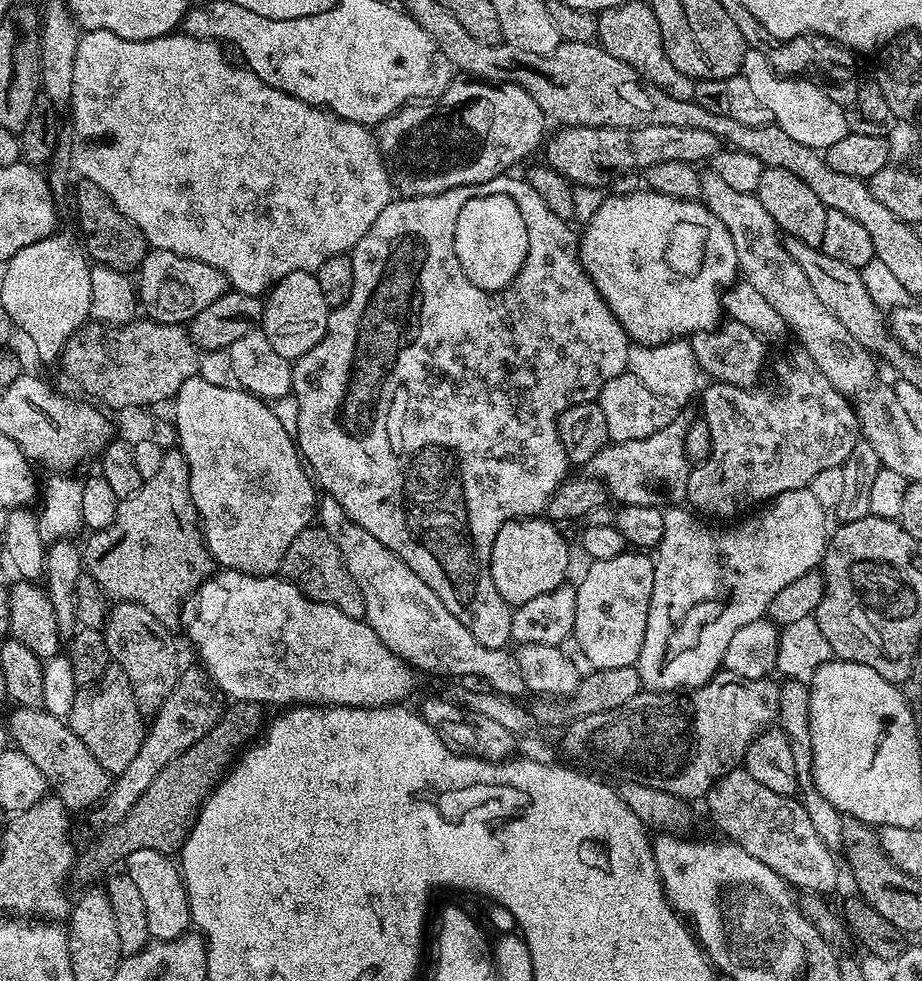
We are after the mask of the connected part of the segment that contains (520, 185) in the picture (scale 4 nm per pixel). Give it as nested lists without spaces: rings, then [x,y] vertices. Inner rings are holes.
[[[512,174],[495,176],[490,182],[462,186],[461,188],[446,190],[442,194],[434,194],[433,196],[410,196],[393,199],[392,203],[386,206],[386,210],[382,210],[382,214],[378,214],[378,218],[374,218],[374,226],[370,226],[370,230],[366,230],[366,234],[362,234],[362,238],[356,243],[356,247],[350,253],[352,265],[354,266],[354,290],[350,290],[350,298],[342,306],[329,311],[328,333],[322,338],[322,342],[318,342],[318,346],[314,346],[314,350],[310,350],[305,356],[301,356],[299,360],[292,364],[291,395],[295,396],[298,402],[298,430],[294,439],[299,447],[301,457],[306,461],[307,467],[314,477],[315,483],[327,495],[333,496],[338,502],[338,506],[342,506],[342,510],[346,510],[346,514],[350,514],[350,518],[354,522],[358,522],[358,526],[362,526],[362,530],[370,530],[370,534],[374,534],[374,538],[378,538],[378,542],[382,542],[382,546],[386,546],[394,554],[398,554],[398,558],[402,558],[402,562],[406,562],[406,566],[410,566],[410,570],[414,570],[414,574],[418,574],[418,578],[422,578],[422,582],[426,582],[426,586],[430,586],[430,590],[434,590],[434,594],[438,594],[438,598],[442,598],[442,606],[446,606],[446,610],[450,610],[450,614],[454,614],[454,618],[458,618],[458,622],[467,624],[470,634],[474,634],[474,638],[478,638],[478,642],[482,642],[482,646],[490,648],[509,647],[512,640],[513,614],[513,609],[498,594],[498,590],[494,586],[494,578],[490,574],[490,550],[494,546],[494,538],[498,534],[500,527],[506,522],[521,518],[539,517],[547,509],[556,487],[564,483],[569,475],[568,455],[562,446],[560,435],[558,434],[558,426],[556,425],[560,415],[571,404],[586,404],[595,401],[599,397],[602,386],[606,386],[606,382],[610,382],[610,378],[621,376],[628,367],[629,338],[622,330],[618,318],[614,318],[610,306],[606,306],[602,294],[598,294],[592,279],[586,274],[586,270],[580,261],[580,246],[577,233],[575,231],[572,233],[568,227],[570,227],[569,221],[558,218],[558,214],[554,214],[554,210],[550,210],[550,206],[546,206],[546,202],[542,202],[542,198],[538,198],[538,194],[528,185],[527,179],[520,178],[520,180],[515,180]],[[494,192],[512,194],[518,200],[520,210],[522,210],[522,218],[520,220],[522,222],[530,222],[530,230],[526,232],[524,256],[522,256],[516,272],[510,276],[510,280],[504,282],[498,288],[482,288],[474,280],[470,280],[470,276],[466,274],[466,270],[464,270],[464,266],[460,262],[460,256],[458,256],[458,250],[456,250],[456,220],[458,220],[460,208],[464,206],[464,202],[468,198],[482,196],[482,194],[494,194]]]

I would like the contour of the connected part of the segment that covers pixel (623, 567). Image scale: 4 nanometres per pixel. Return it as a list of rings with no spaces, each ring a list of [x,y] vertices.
[[[627,550],[614,558],[592,560],[588,565],[580,584],[575,585],[572,636],[582,654],[590,658],[593,669],[633,666],[642,650],[642,638],[646,638],[646,618],[656,569],[653,557],[640,550]]]

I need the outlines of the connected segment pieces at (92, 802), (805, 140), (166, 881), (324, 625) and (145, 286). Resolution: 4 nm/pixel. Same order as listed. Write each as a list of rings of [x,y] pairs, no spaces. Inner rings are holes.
[[[19,706],[11,710],[13,712],[6,717],[11,743],[22,754],[26,754],[26,758],[30,758],[30,762],[34,762],[38,770],[42,770],[55,799],[61,800],[64,807],[73,813],[80,812],[83,808],[95,808],[108,793],[110,774],[101,766],[98,758],[94,758],[94,754],[86,750],[86,742],[82,742],[82,738],[78,738],[78,734],[74,734],[74,730],[52,712]]]
[[[749,48],[745,51],[742,74],[746,82],[750,82],[754,95],[762,101],[762,106],[770,110],[774,123],[786,130],[790,138],[802,142],[802,146],[823,150],[834,146],[834,142],[839,142],[849,132],[845,105],[834,102],[830,94],[818,90],[818,86],[814,86],[809,80],[781,76],[758,50]]]
[[[134,850],[126,861],[126,871],[134,878],[134,886],[142,893],[146,906],[146,926],[153,941],[173,940],[189,931],[192,915],[188,909],[188,895],[184,889],[184,879],[180,876],[177,861],[167,852],[158,850]]]
[[[220,570],[209,576],[200,585],[194,596],[195,600],[196,613],[193,614],[192,621],[188,624],[188,640],[196,647],[196,652],[200,655],[201,660],[199,663],[209,681],[229,701],[261,706],[269,706],[268,704],[280,704],[279,706],[311,704],[313,706],[335,706],[338,708],[383,708],[385,706],[396,706],[407,701],[404,699],[416,688],[416,680],[412,677],[414,675],[413,669],[387,648],[382,642],[382,638],[378,638],[378,634],[374,634],[374,630],[368,625],[367,620],[342,614],[342,610],[338,610],[332,604],[323,604],[317,600],[312,600],[302,590],[298,590],[296,584],[281,578],[279,575],[251,576],[245,572]]]
[[[152,248],[144,255],[144,261],[138,269],[138,300],[142,305],[142,312],[147,319],[157,320],[159,324],[184,324],[193,320],[206,306],[218,302],[224,292],[229,291],[228,279],[222,274],[222,270],[214,270],[206,262],[198,262],[194,258],[182,258],[170,250]]]

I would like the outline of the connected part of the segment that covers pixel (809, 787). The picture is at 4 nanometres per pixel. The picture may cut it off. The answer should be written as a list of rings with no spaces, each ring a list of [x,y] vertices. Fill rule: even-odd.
[[[785,679],[780,684],[778,694],[778,727],[784,731],[790,742],[790,751],[794,753],[794,770],[796,771],[796,786],[806,814],[810,816],[810,823],[815,833],[825,846],[831,850],[840,848],[842,842],[842,822],[844,816],[835,808],[826,803],[816,791],[812,782],[812,750],[808,747],[808,711],[810,710],[809,685],[796,680]],[[804,795],[804,796],[803,796]]]

